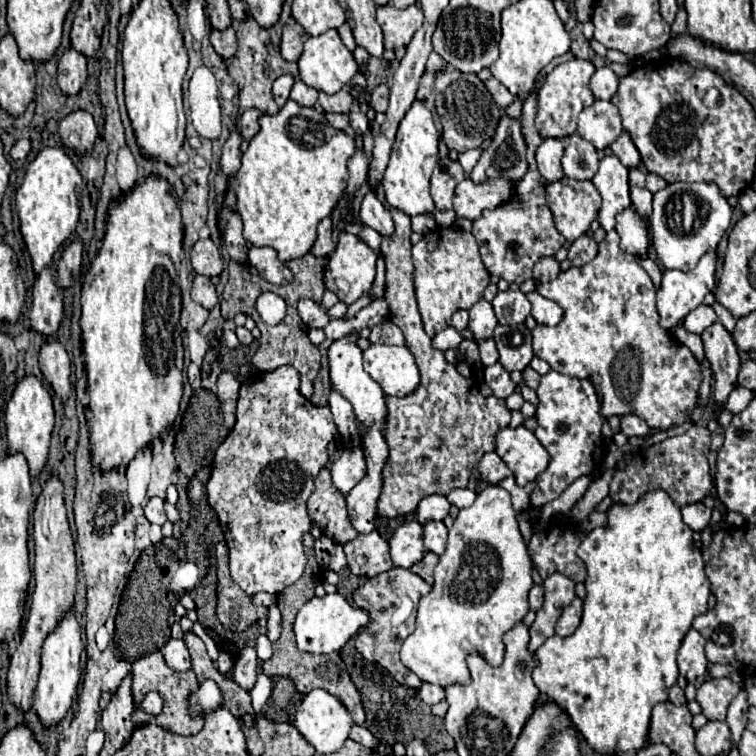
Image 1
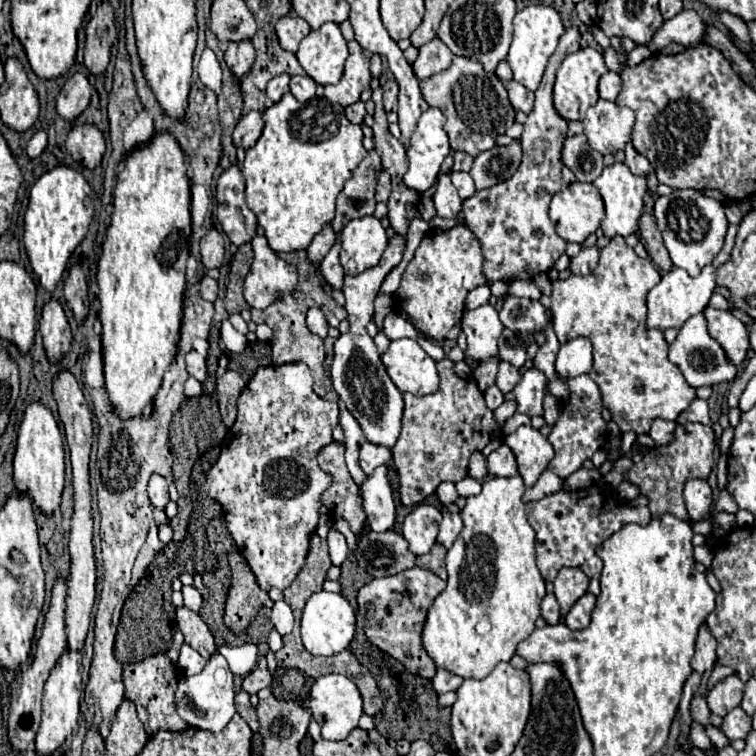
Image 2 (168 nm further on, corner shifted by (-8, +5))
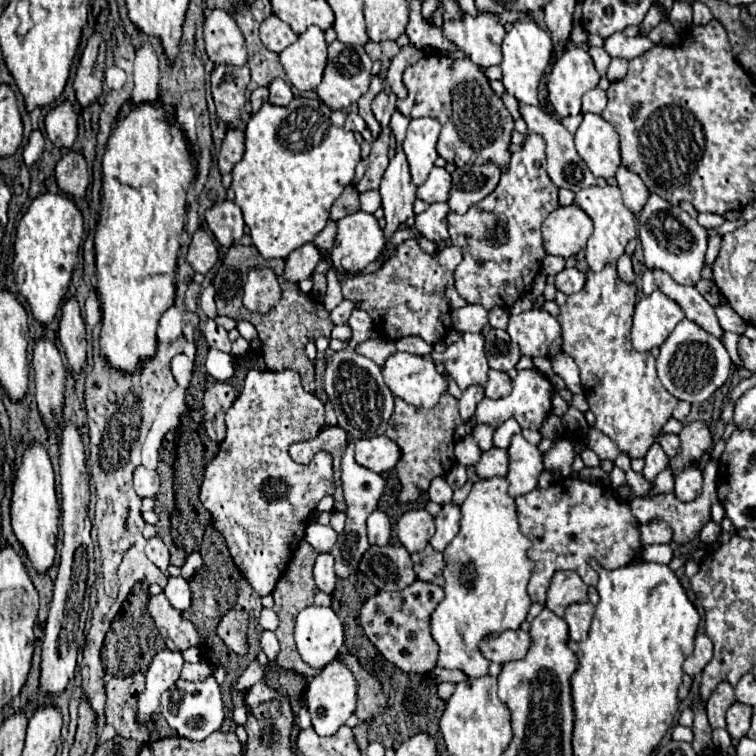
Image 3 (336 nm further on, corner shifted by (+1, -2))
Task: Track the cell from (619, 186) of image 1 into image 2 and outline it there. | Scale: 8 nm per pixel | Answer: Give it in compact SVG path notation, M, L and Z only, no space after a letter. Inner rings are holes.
M614 161L612 165L604 167L602 175L594 181L594 187L600 191L604 205L606 205L606 217L602 221L602 231L606 237L622 235L628 237L630 233L638 231L638 217L642 213L642 197L646 193L646 177L638 177L630 173L626 163Z

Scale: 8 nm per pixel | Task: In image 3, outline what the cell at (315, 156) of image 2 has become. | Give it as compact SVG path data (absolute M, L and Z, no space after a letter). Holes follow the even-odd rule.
M299 94L289 106L273 106L265 102L257 114L251 114L245 130L245 154L231 174L235 204L241 208L253 244L263 258L287 258L295 248L313 242L325 228L333 202L341 196L343 188L351 184L355 166L361 160L357 140L353 132L343 128L343 124L343 112L331 110L321 100L309 100Z

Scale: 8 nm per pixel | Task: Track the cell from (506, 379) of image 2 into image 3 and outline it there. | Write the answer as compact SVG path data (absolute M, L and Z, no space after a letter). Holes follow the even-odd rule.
M489 370L489 382L485 386L485 396L497 400L501 396L507 396L509 392L511 392L511 378L507 376L507 372Z

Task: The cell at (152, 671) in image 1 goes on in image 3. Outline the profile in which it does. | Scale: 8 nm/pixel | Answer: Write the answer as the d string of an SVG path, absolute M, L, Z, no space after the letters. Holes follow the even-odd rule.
M141 672L127 678L111 678L107 682L107 702L105 702L105 722L115 728L123 738L135 738L139 742L149 742L149 734L155 724L139 726L135 722L137 696L145 688L145 676Z

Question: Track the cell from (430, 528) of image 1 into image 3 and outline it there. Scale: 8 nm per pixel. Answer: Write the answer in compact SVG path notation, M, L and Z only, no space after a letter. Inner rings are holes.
M449 502L441 506L441 512L435 516L435 526L437 532L431 538L431 546L439 552L443 552L447 548L447 544L457 536L459 532L459 520L461 520L461 512L459 506Z

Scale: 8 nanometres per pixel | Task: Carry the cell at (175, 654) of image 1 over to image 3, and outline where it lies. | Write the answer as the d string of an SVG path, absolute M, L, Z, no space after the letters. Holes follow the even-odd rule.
M185 662L183 670L181 670L181 678L189 680L189 682L201 682L201 680L209 678L211 674L213 674L213 668L207 662L197 662L197 664Z

